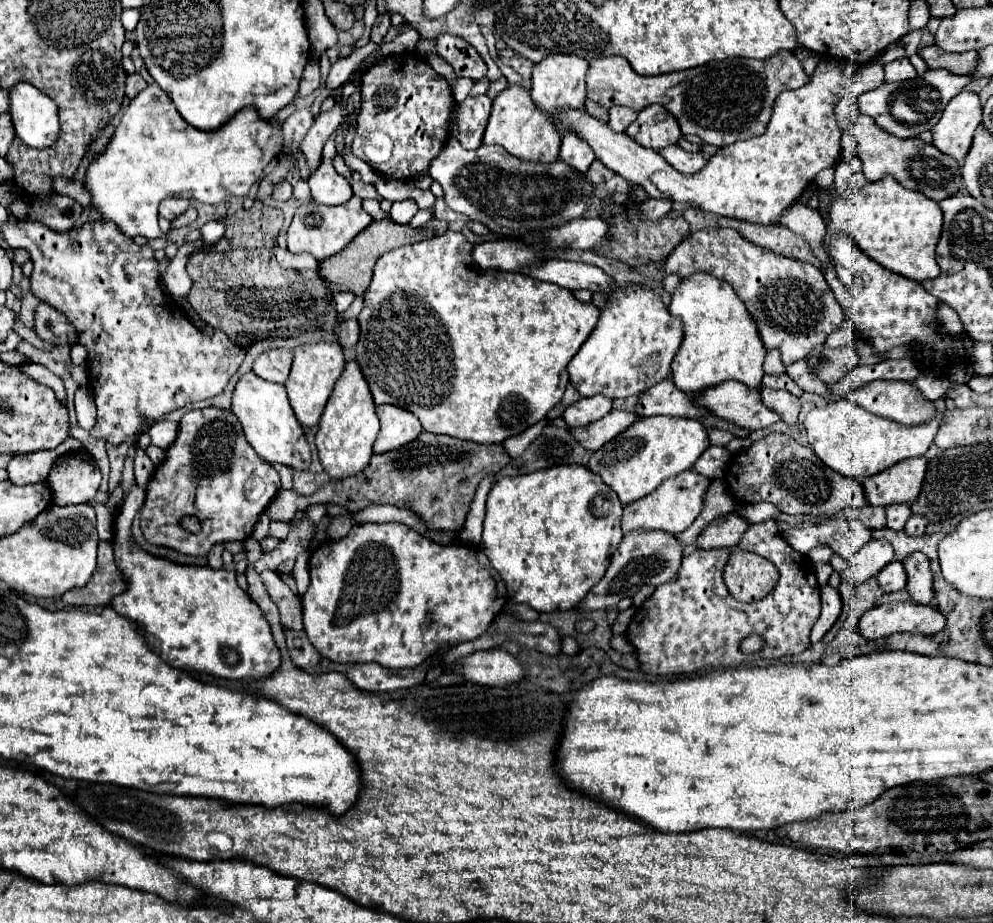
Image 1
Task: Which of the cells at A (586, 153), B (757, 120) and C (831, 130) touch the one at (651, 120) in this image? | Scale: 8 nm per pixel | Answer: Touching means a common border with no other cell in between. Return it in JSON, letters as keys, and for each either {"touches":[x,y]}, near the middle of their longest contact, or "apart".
{"A":"apart","B":{"touches":[667,111]},"C":{"touches":[640,143]}}

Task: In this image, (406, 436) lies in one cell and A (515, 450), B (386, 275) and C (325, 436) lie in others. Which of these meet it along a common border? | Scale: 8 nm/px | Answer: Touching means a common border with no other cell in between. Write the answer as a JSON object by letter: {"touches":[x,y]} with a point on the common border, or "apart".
{"A":"apart","B":{"touches":[405,409]},"C":{"touches":[379,428]}}

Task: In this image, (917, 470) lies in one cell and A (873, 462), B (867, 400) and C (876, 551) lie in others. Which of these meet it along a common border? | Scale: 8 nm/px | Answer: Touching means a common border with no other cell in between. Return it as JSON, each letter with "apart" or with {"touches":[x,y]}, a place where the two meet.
{"A":{"touches":[891,465]},"B":"apart","C":"apart"}

